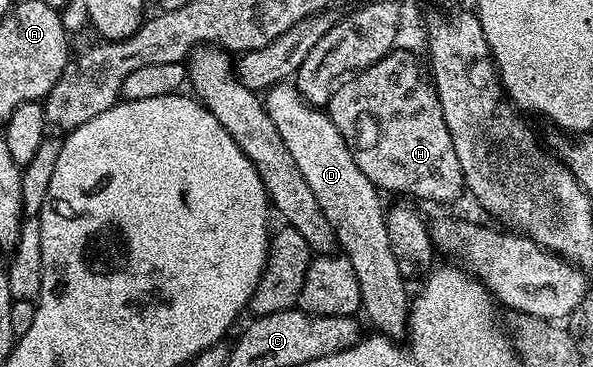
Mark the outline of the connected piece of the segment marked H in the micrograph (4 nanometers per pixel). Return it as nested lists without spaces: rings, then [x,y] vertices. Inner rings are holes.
[[[396,48],[379,62],[340,81],[325,109],[337,132],[341,132],[353,160],[357,160],[357,168],[361,168],[380,191],[392,190],[395,196],[424,198],[427,202],[451,202],[459,193],[464,193],[461,160],[457,160],[453,136],[449,136],[432,79],[409,51]]]

